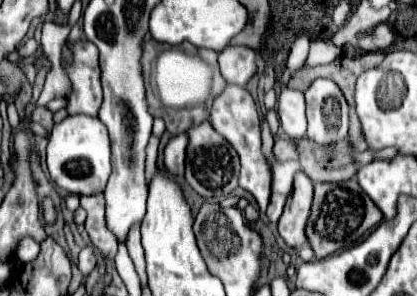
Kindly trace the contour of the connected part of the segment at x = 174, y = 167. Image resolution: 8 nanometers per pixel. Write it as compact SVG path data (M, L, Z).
M174 136L164 148L164 170L172 176L184 174L184 158L186 158L186 136Z

